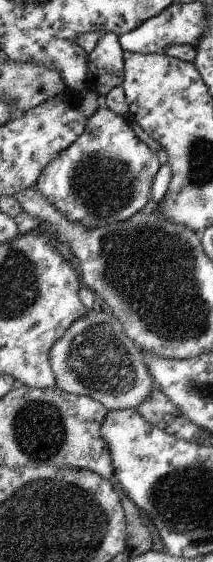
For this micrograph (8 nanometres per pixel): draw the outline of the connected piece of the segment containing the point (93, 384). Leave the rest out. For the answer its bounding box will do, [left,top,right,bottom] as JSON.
[51,306,156,411]

